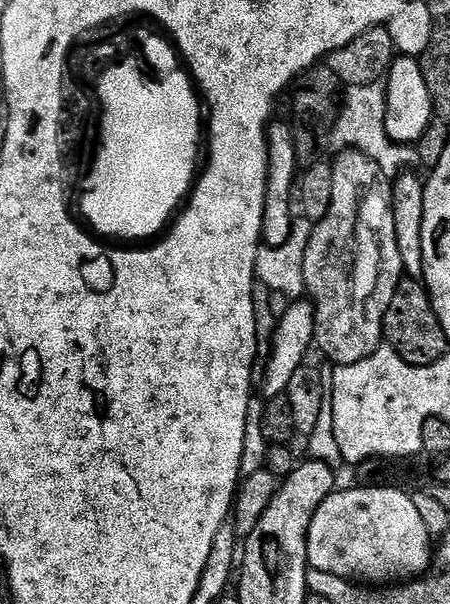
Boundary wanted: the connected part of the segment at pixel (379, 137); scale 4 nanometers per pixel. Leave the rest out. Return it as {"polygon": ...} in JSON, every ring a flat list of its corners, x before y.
{"polygon":[[383,82,349,87,343,92,340,115,336,119,336,124,330,128,330,135,337,152,351,149,366,153,366,157,370,157,370,161,379,165,385,175,395,177,407,172,411,168,408,166,417,162,416,148,392,141,387,135,386,115,387,93]]}

